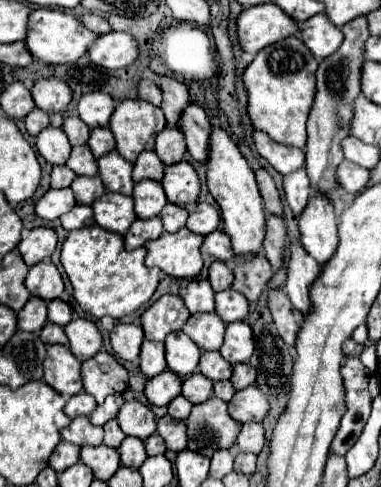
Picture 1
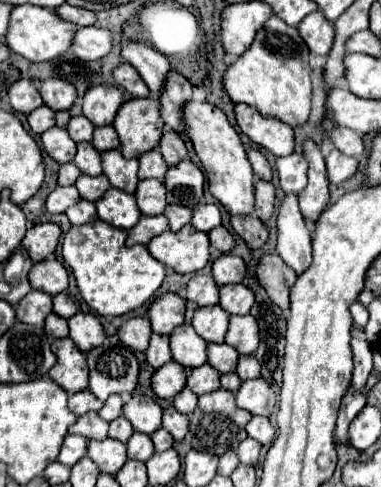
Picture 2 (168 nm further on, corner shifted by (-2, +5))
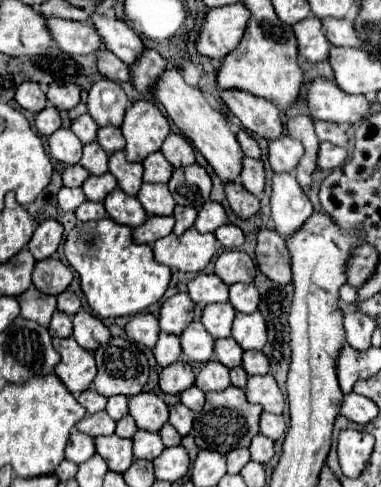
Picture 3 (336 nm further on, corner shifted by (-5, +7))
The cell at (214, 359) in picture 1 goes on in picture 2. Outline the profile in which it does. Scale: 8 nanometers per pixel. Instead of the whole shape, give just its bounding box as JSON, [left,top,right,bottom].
[207,344,239,374]

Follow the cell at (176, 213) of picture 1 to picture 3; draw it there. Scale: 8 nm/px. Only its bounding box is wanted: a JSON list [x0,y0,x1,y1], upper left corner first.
[174,208,196,234]

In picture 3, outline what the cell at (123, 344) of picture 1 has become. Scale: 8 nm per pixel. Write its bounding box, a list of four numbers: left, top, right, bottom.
[126,312,160,348]

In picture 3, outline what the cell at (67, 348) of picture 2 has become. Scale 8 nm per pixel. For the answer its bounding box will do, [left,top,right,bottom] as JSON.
[54,338,96,396]

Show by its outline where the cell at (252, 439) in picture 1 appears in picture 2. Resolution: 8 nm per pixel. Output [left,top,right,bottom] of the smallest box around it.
[245,416,275,444]

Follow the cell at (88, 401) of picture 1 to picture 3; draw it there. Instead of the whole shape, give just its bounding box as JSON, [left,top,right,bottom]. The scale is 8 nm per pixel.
[78,388,106,414]

